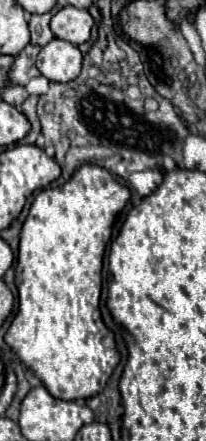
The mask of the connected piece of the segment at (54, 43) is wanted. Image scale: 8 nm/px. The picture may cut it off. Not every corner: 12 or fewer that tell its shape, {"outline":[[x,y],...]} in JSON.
{"outline":[[53,38],[37,56],[51,82],[75,80],[81,50]]}

